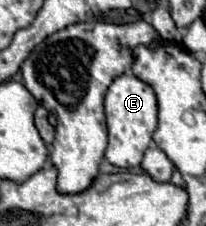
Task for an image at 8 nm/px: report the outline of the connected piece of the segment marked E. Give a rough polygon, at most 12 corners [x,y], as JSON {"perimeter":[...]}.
{"perimeter":[[135,74],[105,94],[109,144],[119,168],[141,164],[157,126],[155,90]]}

